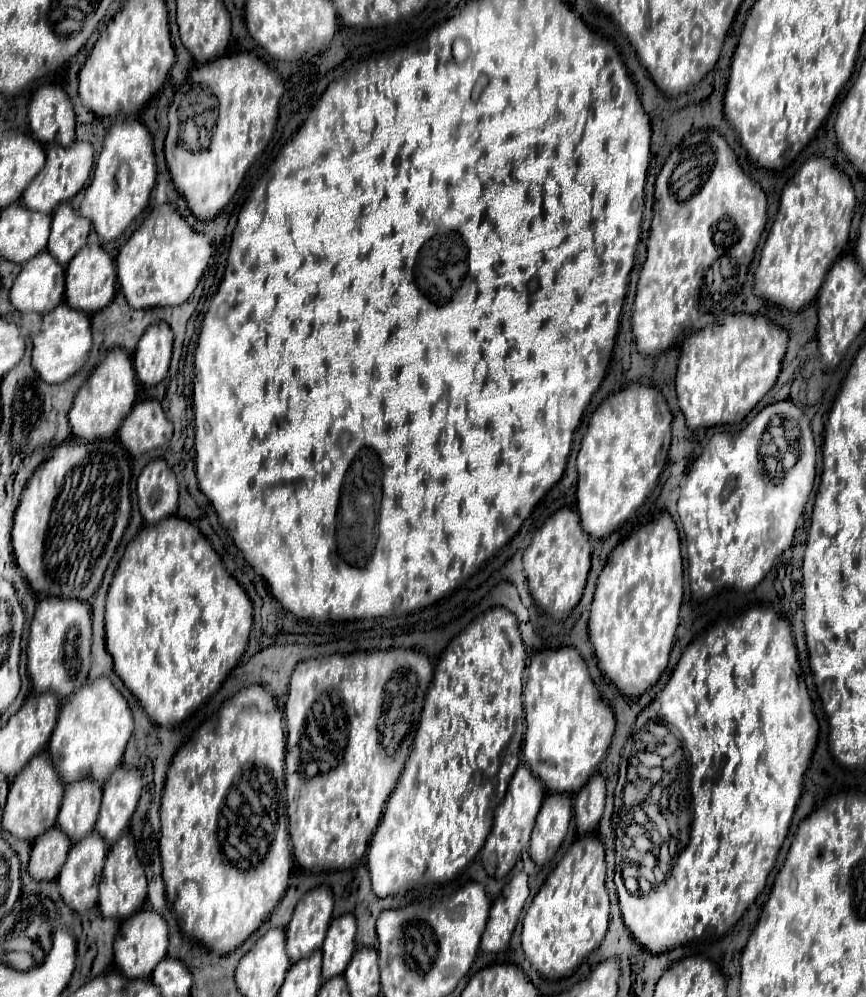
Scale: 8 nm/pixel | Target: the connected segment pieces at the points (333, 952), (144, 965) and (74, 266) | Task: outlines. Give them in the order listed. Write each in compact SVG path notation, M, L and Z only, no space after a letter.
M345 913L331 923L329 935L325 937L325 943L321 949L323 951L323 969L321 969L323 981L343 975L345 967L349 965L355 953L355 933L357 933L357 925L351 913Z
M145 907L137 911L137 915L131 915L121 923L121 929L115 939L115 965L127 979L147 979L157 963L167 957L167 923L157 915L151 907Z
M85 245L73 257L73 263L69 263L69 267L67 267L65 303L77 311L93 315L93 313L105 309L115 299L115 291L117 291L115 285L117 285L117 269L115 269L113 257L99 245Z

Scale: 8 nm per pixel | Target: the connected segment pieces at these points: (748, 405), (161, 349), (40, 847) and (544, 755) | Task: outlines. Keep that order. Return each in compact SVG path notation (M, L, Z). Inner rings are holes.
M727 315L723 323L709 325L683 341L677 369L677 397L689 429L741 423L767 395L781 371L787 333L765 317Z
M167 323L151 325L141 337L133 355L137 379L145 385L159 385L169 371L173 351L173 331Z
M53 827L53 831L41 835L33 845L33 853L29 861L29 873L33 881L41 883L55 879L67 859L69 849L71 843L69 839L65 839L59 827Z
M559 647L553 651L535 653L529 667L523 689L523 701L527 693L527 709L525 709L525 739L523 739L523 759L531 773L543 783L549 793L575 795L597 771L597 765L605 757L613 731L615 731L615 715L609 705L605 705L599 697L597 687L593 685L587 665L581 659L575 647Z

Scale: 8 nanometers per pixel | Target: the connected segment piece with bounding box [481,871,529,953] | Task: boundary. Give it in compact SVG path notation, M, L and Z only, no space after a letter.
M523 871L513 875L509 885L503 889L503 897L497 897L497 901L491 905L487 929L481 939L483 953L499 953L499 951L507 949L509 939L519 921L519 915L529 897L529 881L527 879L529 877Z

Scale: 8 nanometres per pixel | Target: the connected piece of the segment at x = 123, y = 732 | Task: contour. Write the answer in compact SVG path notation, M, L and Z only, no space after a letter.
M109 679L89 681L77 695L73 695L73 699L63 701L57 727L49 741L49 757L65 785L73 785L85 777L103 785L115 767L121 765L131 733L133 715L123 695Z

